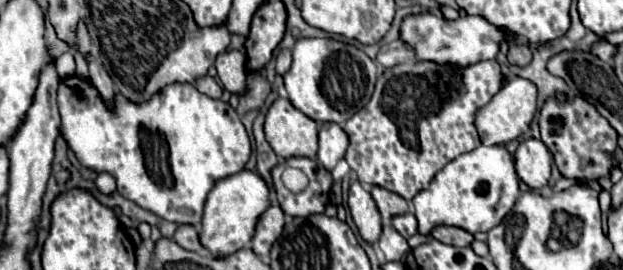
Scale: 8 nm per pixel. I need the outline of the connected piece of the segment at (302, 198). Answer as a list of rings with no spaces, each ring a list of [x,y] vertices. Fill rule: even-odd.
[[[287,158],[287,160],[281,160],[271,170],[271,176],[273,176],[273,186],[275,186],[275,192],[277,192],[279,204],[281,204],[285,214],[311,216],[311,214],[321,214],[325,210],[325,204],[329,202],[329,192],[331,192],[333,178],[317,160],[313,160],[313,158]],[[287,166],[301,168],[307,174],[309,184],[307,184],[305,190],[293,194],[283,186],[281,172]]]

